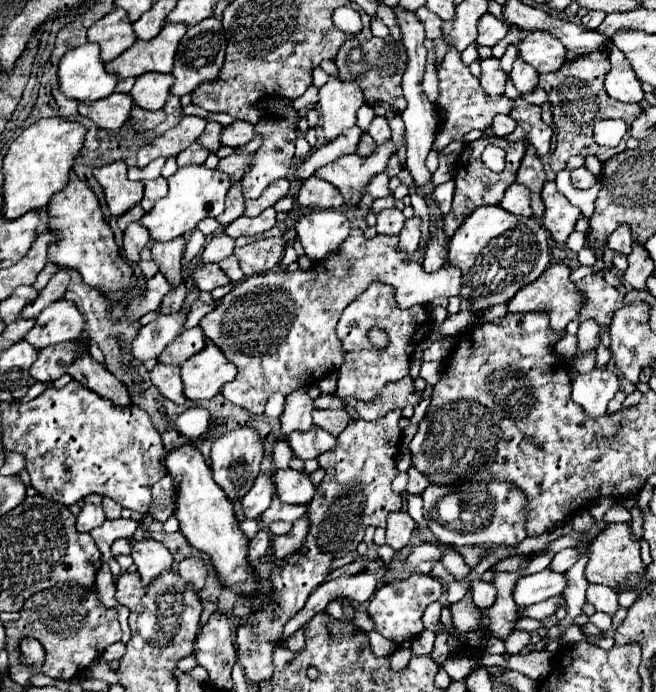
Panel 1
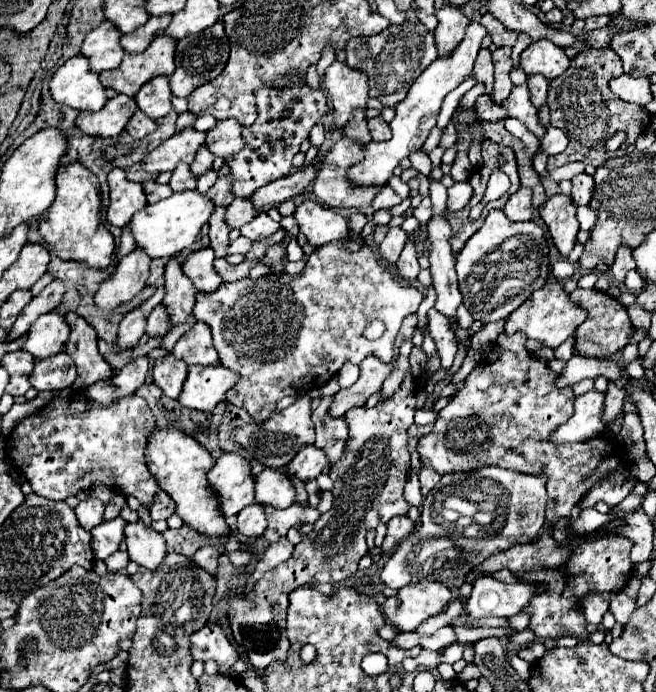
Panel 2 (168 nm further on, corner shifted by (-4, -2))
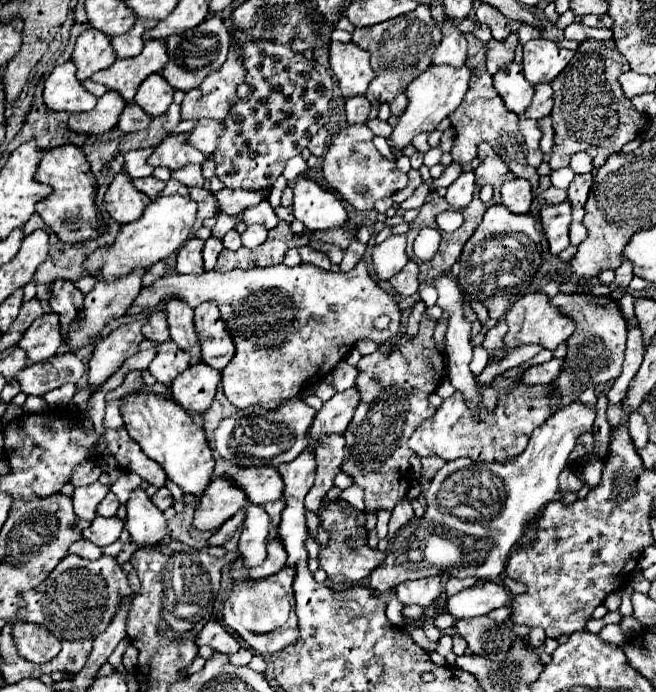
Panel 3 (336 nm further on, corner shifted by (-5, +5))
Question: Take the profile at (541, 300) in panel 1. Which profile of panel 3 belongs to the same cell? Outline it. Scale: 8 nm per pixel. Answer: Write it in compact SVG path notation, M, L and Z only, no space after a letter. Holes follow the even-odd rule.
M526 294L518 302L512 304L512 308L506 312L506 324L508 332L504 336L504 346L508 350L526 346L526 344L540 344L546 350L556 350L558 344L566 342L574 332L574 322L564 318L564 314L556 314L552 306L548 306L548 296L544 294Z

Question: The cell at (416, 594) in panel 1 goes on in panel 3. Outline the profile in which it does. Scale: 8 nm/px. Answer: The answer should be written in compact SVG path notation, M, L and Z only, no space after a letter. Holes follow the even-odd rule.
M428 576L420 580L402 582L396 586L396 596L404 606L418 604L422 608L434 604L442 592L442 578L440 576Z

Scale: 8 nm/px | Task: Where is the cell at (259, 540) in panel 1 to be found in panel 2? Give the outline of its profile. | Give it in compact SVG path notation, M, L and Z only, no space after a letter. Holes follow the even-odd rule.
M233 551L233 553L229 553L229 559L231 559L231 563L237 567L237 569L241 569L241 567L245 567L249 561L251 561L251 553L249 551Z

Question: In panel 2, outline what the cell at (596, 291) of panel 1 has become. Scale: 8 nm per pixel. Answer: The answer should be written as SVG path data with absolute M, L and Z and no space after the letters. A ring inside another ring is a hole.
M575 289L571 293L571 299L589 311L585 323L581 323L577 327L577 343L575 343L575 351L577 355L583 355L583 357L611 357L613 353L617 353L619 349L623 349L627 345L627 337L631 335L631 319L627 315L627 309L621 301L613 299L611 295L599 291L599 289Z

